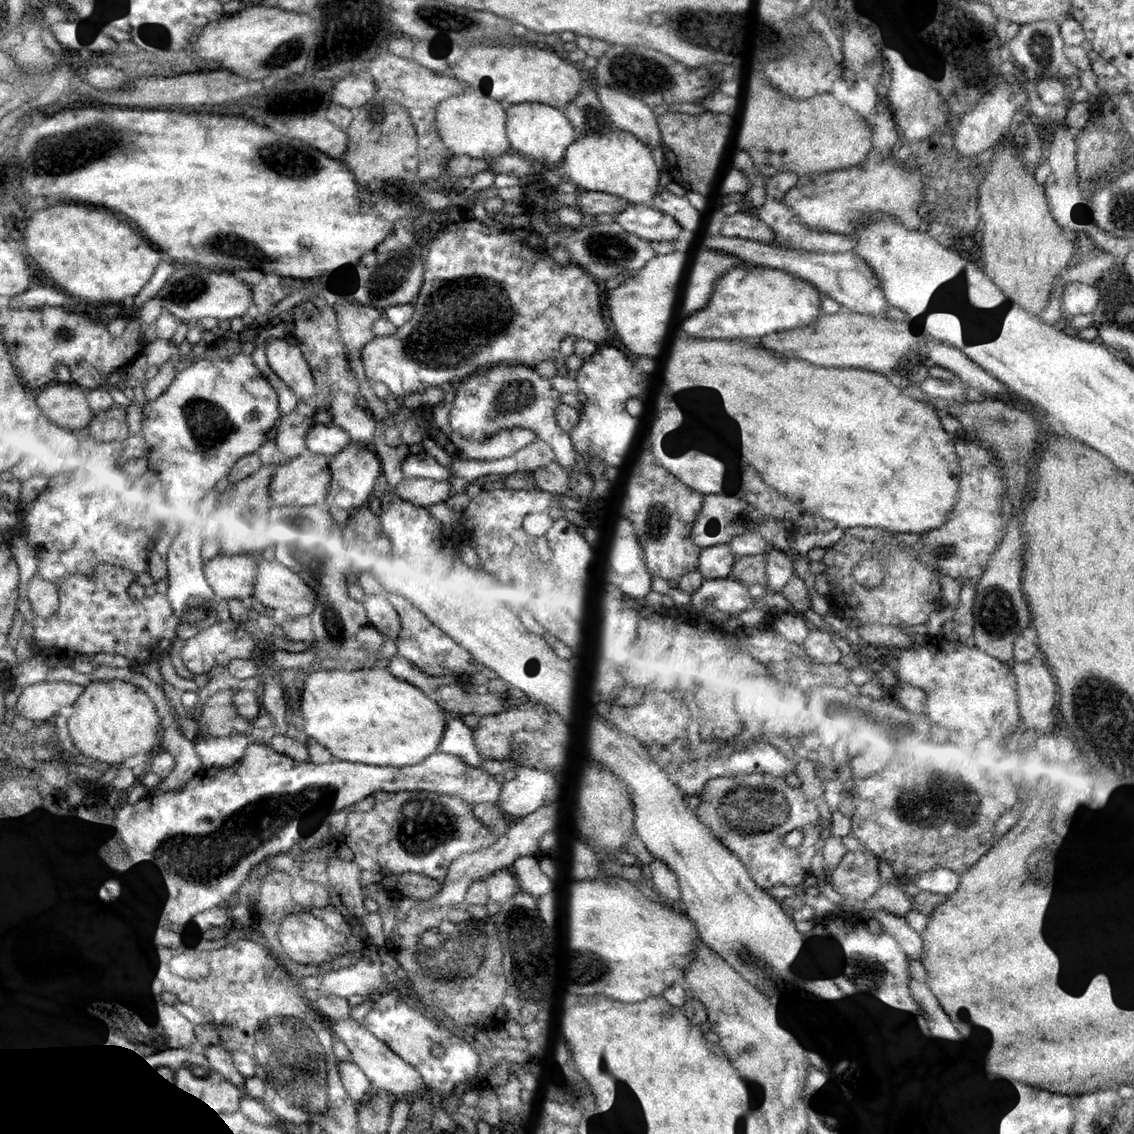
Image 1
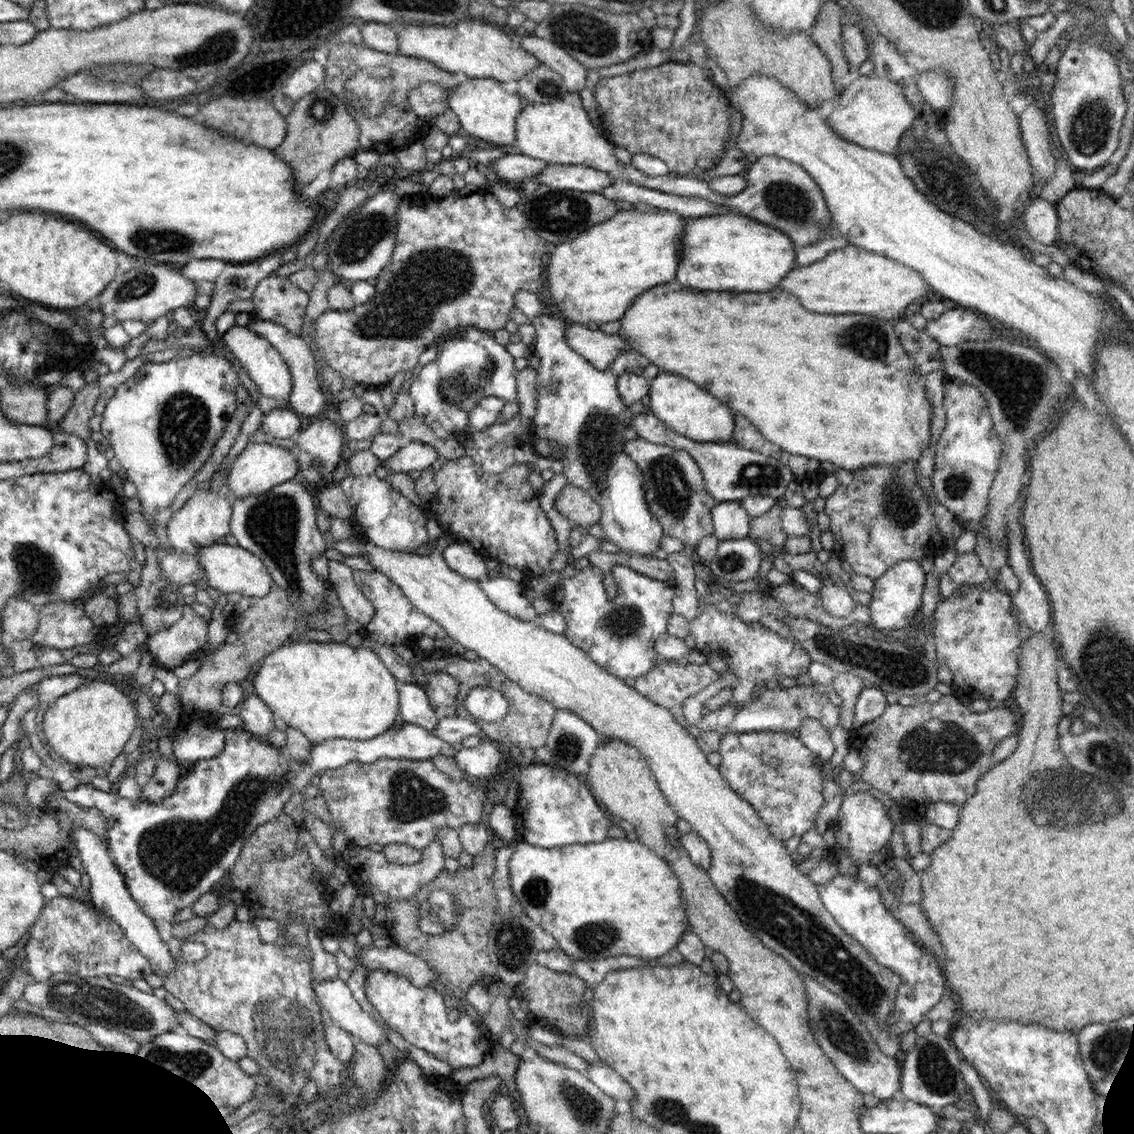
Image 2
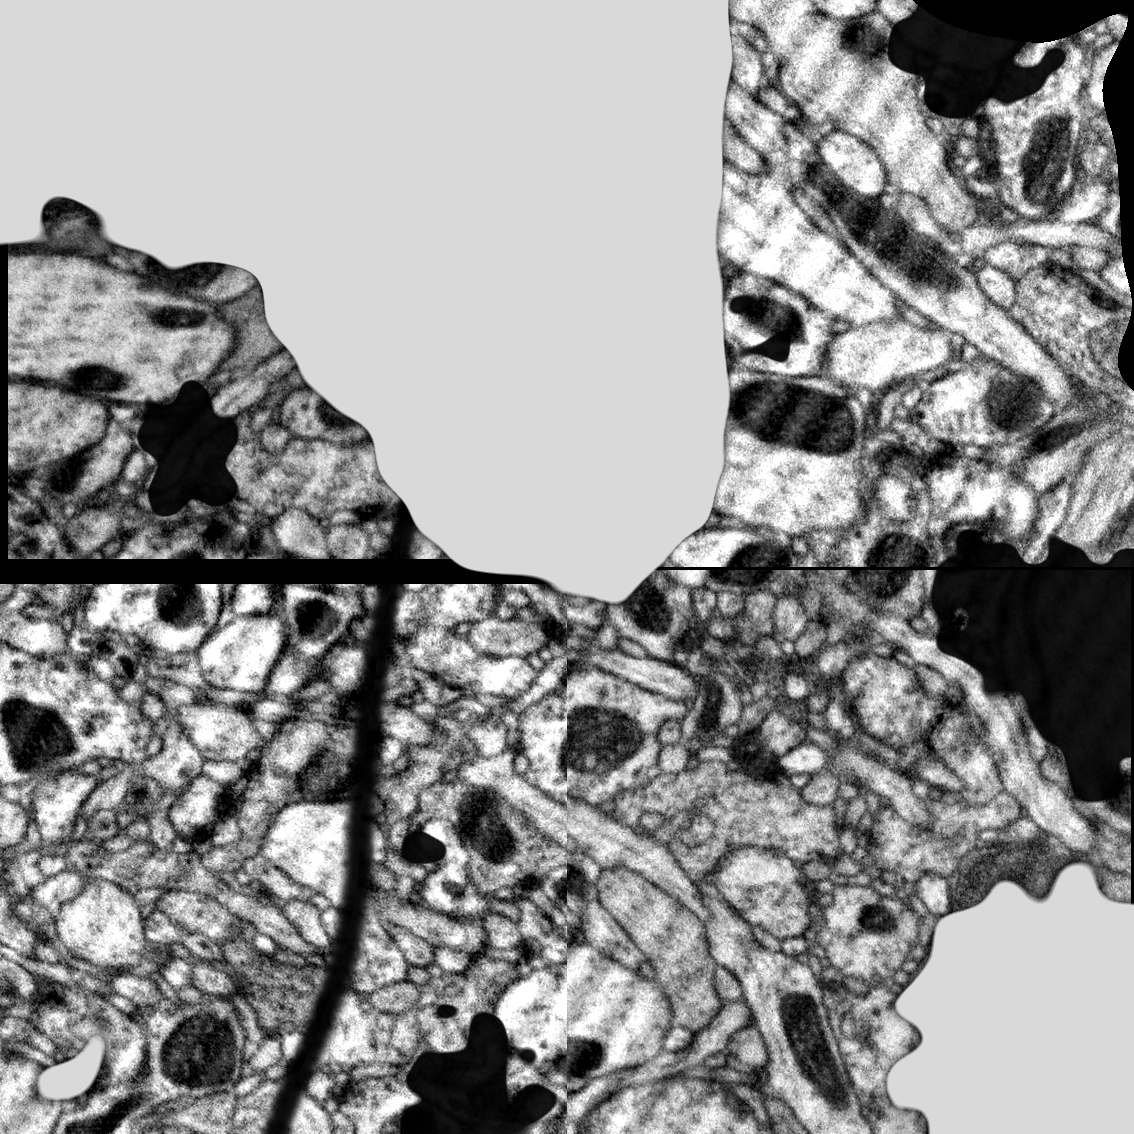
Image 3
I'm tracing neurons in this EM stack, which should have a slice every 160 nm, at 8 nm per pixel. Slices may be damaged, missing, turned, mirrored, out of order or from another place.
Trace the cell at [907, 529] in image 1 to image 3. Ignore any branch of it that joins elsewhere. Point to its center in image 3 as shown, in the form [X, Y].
[780, 453]

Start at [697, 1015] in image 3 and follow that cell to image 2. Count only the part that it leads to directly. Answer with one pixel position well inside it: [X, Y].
[772, 991]

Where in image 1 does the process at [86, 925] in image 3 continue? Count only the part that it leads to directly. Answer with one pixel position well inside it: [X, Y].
[114, 720]

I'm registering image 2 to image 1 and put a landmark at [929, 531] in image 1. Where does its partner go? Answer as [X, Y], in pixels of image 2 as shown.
[927, 474]

